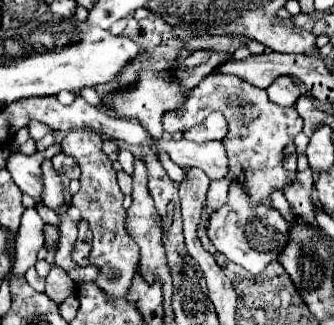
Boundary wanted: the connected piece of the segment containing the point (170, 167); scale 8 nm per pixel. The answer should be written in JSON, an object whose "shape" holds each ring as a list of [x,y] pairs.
{"shape":[[[158,153],[158,159],[162,161],[162,165],[164,165],[166,173],[172,177],[172,181],[180,183],[180,181],[184,181],[184,179],[186,179],[186,171],[184,171],[182,167],[178,167],[174,161],[170,161],[170,157],[168,157],[166,153]]]}

